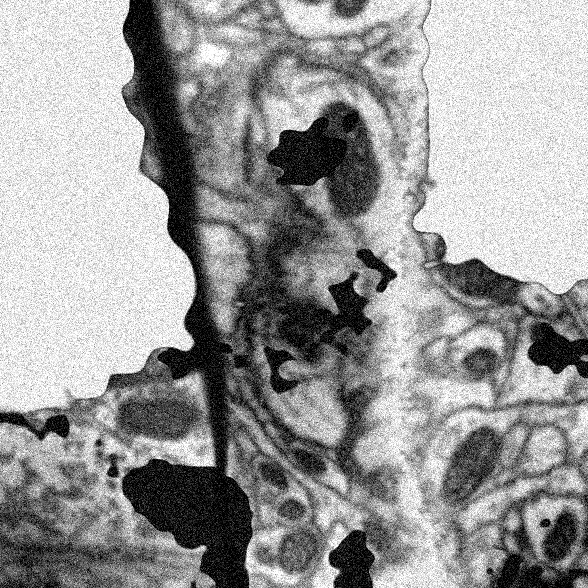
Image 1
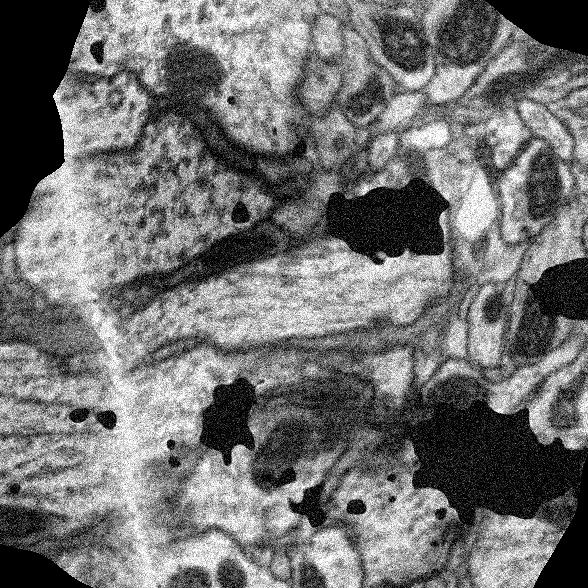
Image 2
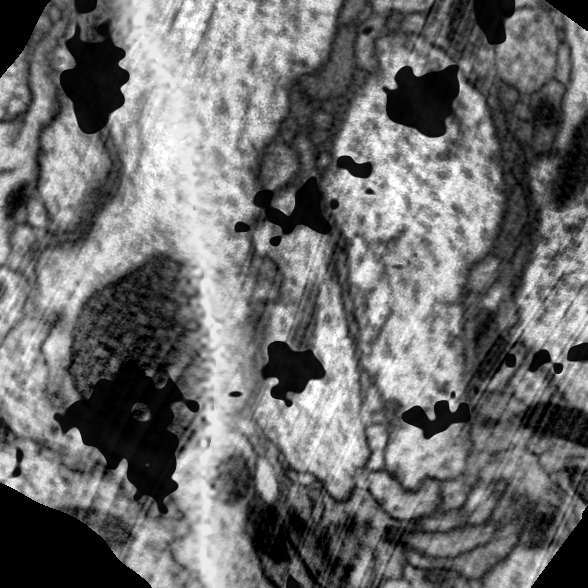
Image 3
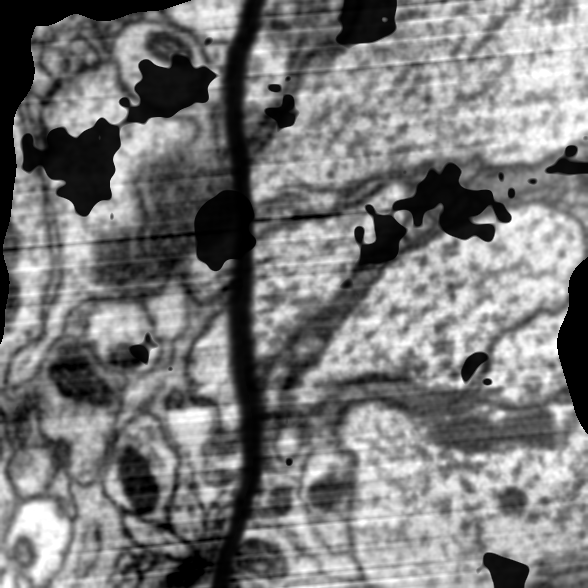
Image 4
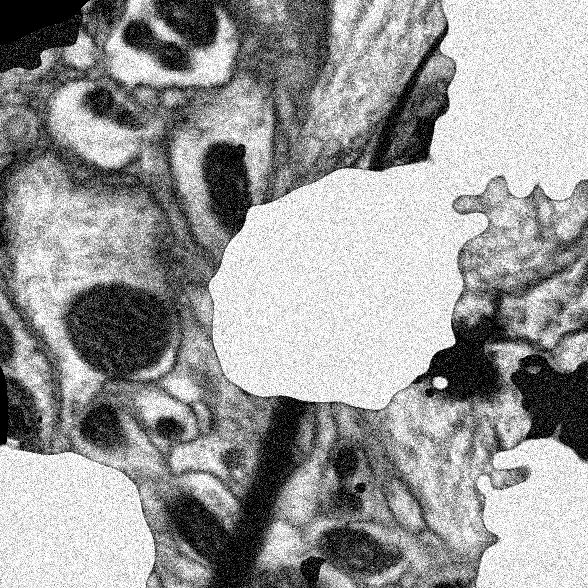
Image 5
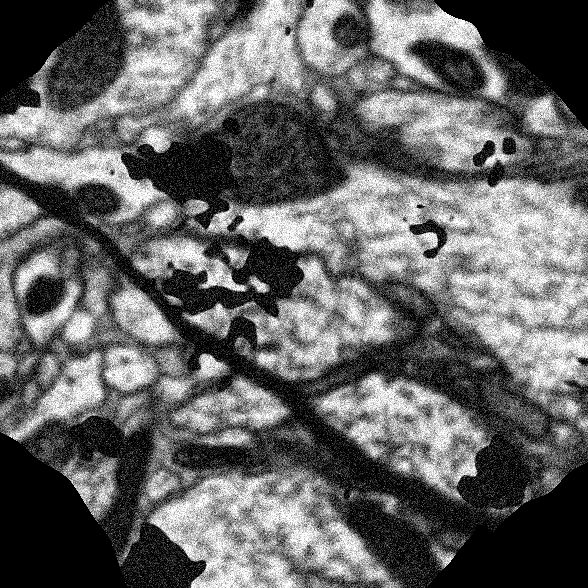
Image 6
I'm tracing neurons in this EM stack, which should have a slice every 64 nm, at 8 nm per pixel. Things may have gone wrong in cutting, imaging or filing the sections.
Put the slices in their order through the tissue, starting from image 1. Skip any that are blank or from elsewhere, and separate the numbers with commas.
1, 5, 2, 4, 6, 3

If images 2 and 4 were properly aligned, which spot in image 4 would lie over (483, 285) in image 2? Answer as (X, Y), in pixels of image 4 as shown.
(155, 371)

